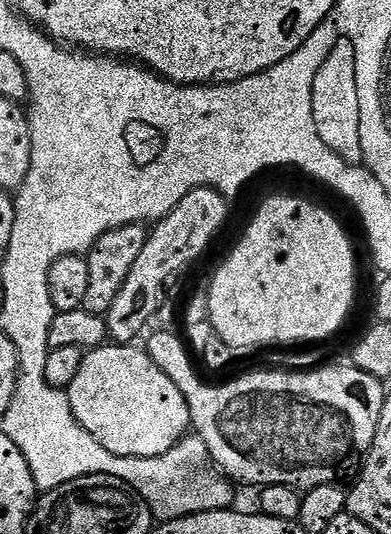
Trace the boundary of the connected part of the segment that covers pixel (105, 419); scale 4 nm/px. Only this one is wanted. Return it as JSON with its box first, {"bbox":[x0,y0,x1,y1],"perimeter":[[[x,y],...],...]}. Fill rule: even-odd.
{"bbox":[66,343,192,457],"perimeter":[[[105,343],[99,349],[89,349],[78,367],[78,376],[66,390],[70,399],[72,414],[78,419],[106,451],[123,457],[153,457],[170,451],[183,437],[189,436],[192,416],[186,399],[163,371],[149,359],[143,348],[136,349],[135,344]]]}

